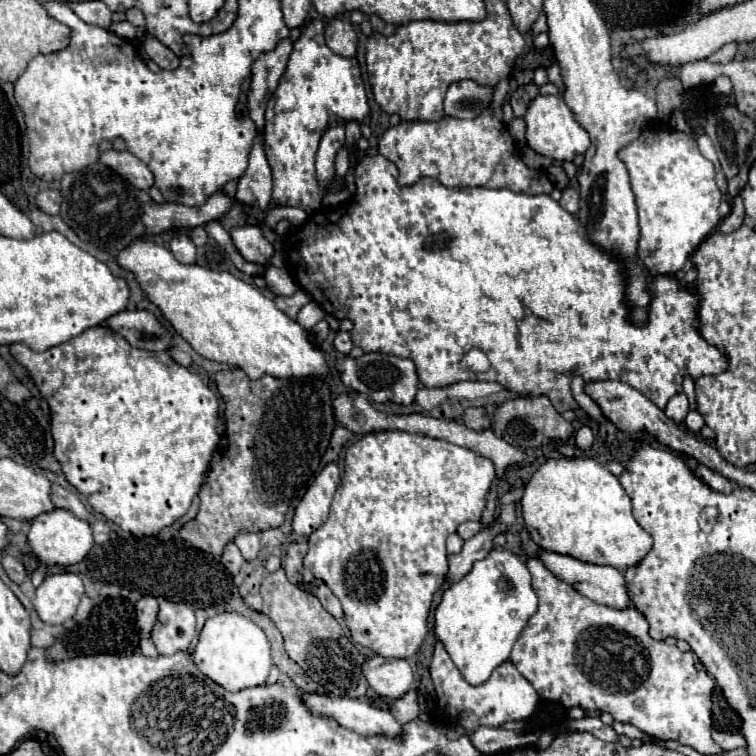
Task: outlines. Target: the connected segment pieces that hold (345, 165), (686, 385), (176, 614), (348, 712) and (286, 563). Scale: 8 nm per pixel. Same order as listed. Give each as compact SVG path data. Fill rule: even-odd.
M341 149L341 153L337 153L337 175L339 179L345 179L347 171L349 171L349 151L347 149Z
M685 377L682 383L683 392L686 394L689 400L690 410L696 410L696 396L695 396L695 382L690 377Z
M159 601L159 617L151 631L151 639L161 655L185 651L195 637L195 613L185 603Z
M305 695L305 703L313 713L325 713L339 725L353 729L361 735L383 735L391 739L403 737L403 727L397 719L383 709L377 709L361 699L341 699L333 695Z
M299 541L299 543L291 543L287 549L287 555L283 557L283 569L291 583L301 583L305 553L307 553L307 543Z

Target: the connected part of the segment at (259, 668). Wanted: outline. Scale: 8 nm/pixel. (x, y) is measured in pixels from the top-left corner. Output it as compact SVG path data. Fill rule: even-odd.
M221 613L209 617L205 627L201 629L197 647L193 651L193 663L199 667L203 675L213 679L223 689L241 691L265 683L269 669L273 665L271 645L265 633L247 617L239 613Z

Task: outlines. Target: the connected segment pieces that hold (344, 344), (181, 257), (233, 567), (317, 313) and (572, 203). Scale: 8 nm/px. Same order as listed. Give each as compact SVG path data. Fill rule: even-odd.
M339 331L337 337L335 337L335 349L349 355L349 351L353 349L353 343L351 343L351 335L347 331Z
M173 235L169 249L179 263L185 263L185 265L195 263L195 245L187 235Z
M227 543L227 545L225 545L225 551L223 551L223 555L221 555L221 563L225 565L225 569L227 569L231 575L239 573L241 565L245 563L245 559L243 559L243 555L241 555L241 551L237 549L235 543Z
M311 301L301 307L301 311L297 315L297 323L305 329L313 329L313 325L319 323L323 317L325 317L325 311L315 301Z
M573 187L563 189L560 205L570 213L577 213L579 210L579 194Z

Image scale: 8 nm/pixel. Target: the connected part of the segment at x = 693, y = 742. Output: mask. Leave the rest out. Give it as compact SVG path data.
M537 557L529 559L527 567L533 577L533 591L539 597L539 611L521 631L521 637L511 651L511 661L543 699L559 701L567 709L581 707L605 711L619 723L631 723L659 739L681 741L703 755L723 751L711 739L711 693L715 689L715 679L709 677L707 671L695 669L691 651L683 653L665 641L651 639L649 623L635 607L619 611L583 597L569 583L555 577Z

